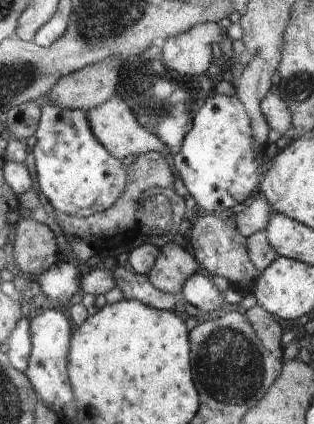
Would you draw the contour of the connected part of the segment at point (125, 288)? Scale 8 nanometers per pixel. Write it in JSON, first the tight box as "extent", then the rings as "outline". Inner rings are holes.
{"extent":[111,265,175,311],"outline":[[[119,265],[111,271],[115,273],[118,287],[124,292],[126,299],[140,300],[159,310],[168,309],[170,311],[170,309],[175,309],[174,294],[160,291],[154,287],[149,275],[132,273],[132,271],[127,271]]]}

